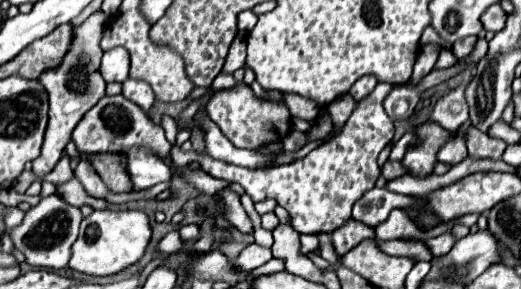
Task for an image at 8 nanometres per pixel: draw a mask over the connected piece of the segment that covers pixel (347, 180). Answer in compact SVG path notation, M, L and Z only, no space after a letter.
M378 84L376 90L356 106L340 134L292 164L274 166L268 170L248 170L234 164L224 164L222 160L212 160L208 154L183 151L173 146L169 155L171 168L182 168L191 162L200 162L202 170L210 176L242 184L246 194L254 202L274 198L290 214L290 226L298 234L332 234L336 228L340 228L340 224L346 224L346 220L350 220L354 202L364 192L374 188L380 176L378 154L394 136L394 124L382 106L390 90L392 84Z

